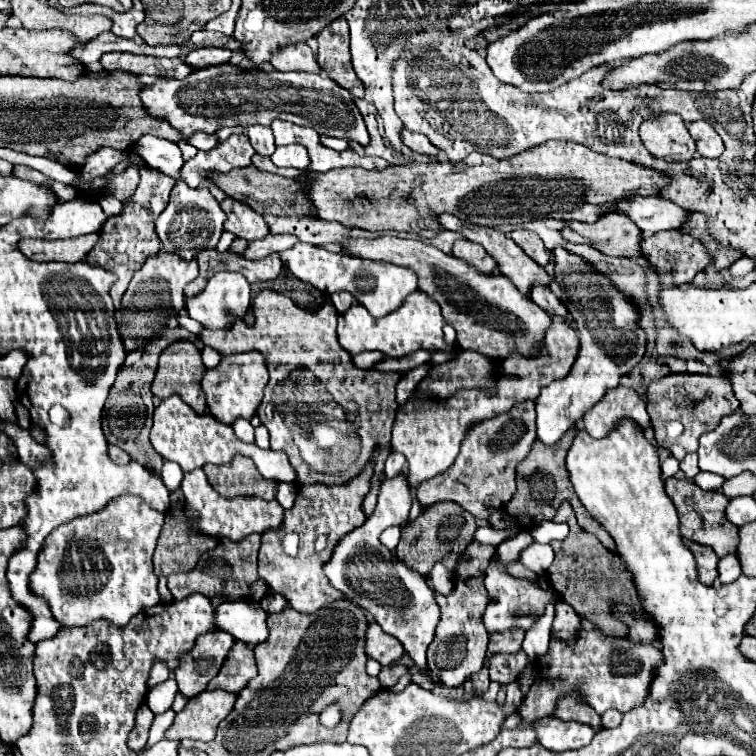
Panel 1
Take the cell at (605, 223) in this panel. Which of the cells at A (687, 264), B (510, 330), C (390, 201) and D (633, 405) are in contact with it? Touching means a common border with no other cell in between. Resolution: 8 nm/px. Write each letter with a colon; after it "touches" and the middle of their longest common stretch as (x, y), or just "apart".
A: touches (641, 247)
B: apart
C: touches (592, 221)
D: apart

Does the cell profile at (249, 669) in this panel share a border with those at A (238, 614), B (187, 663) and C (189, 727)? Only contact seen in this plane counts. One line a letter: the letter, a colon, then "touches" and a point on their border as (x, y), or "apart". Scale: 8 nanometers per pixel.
A: touches (244, 643)
B: touches (221, 664)
C: touches (223, 689)

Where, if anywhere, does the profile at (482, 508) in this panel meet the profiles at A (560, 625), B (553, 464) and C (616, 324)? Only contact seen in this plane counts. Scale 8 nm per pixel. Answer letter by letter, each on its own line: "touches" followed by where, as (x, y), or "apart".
A: apart
B: touches (515, 474)
C: touches (535, 419)

